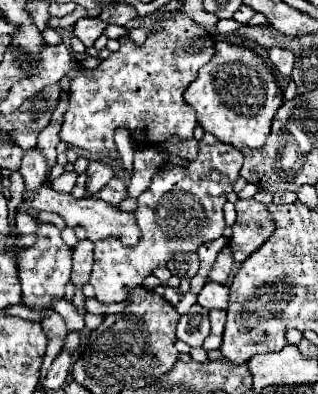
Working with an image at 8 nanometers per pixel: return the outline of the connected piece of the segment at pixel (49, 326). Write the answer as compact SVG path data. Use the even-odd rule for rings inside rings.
M53 313L53 315L49 315L49 317L43 317L39 323L41 323L43 331L47 333L47 339L53 339L53 337L65 339L67 327L65 327L65 321L63 321L63 317L61 317L59 313Z

